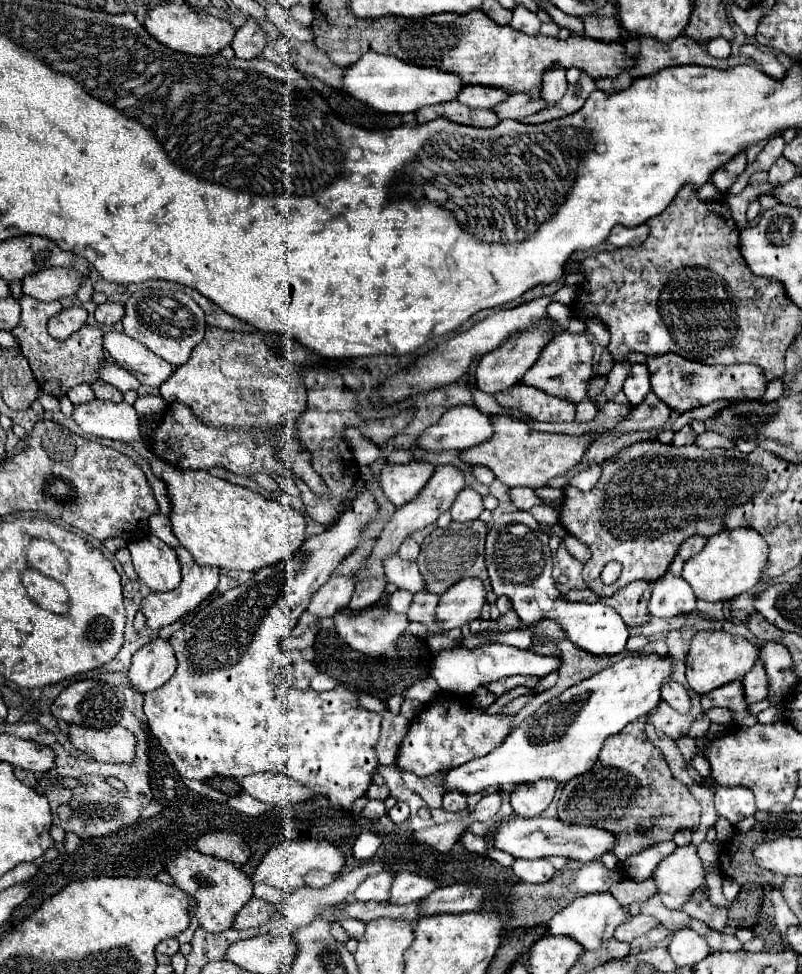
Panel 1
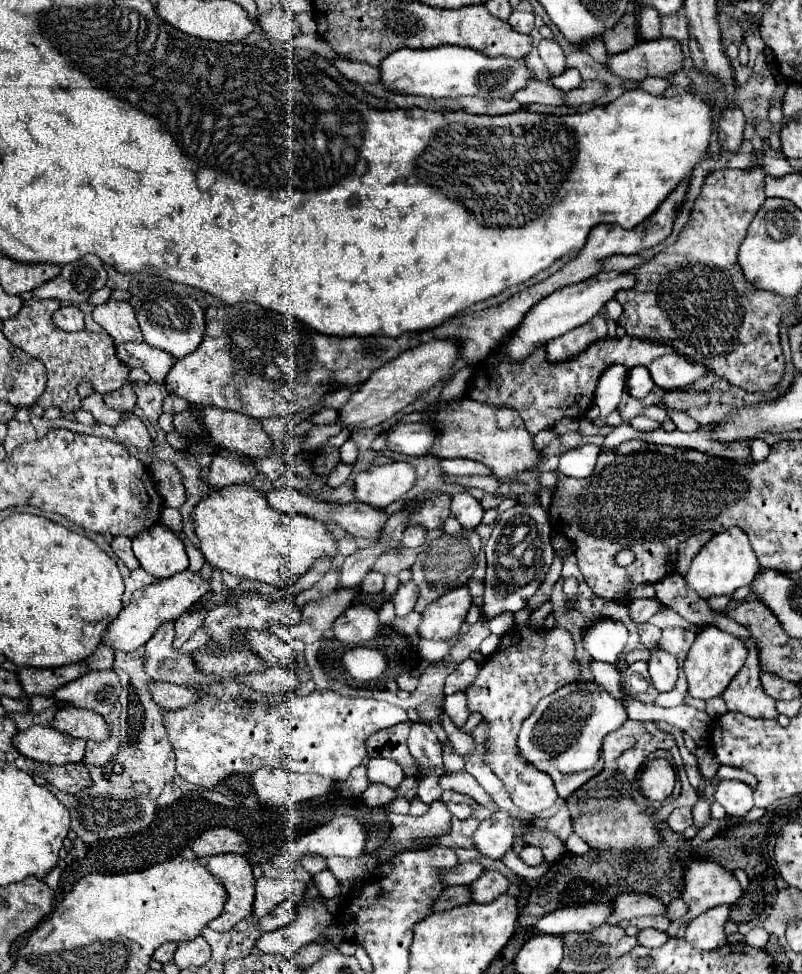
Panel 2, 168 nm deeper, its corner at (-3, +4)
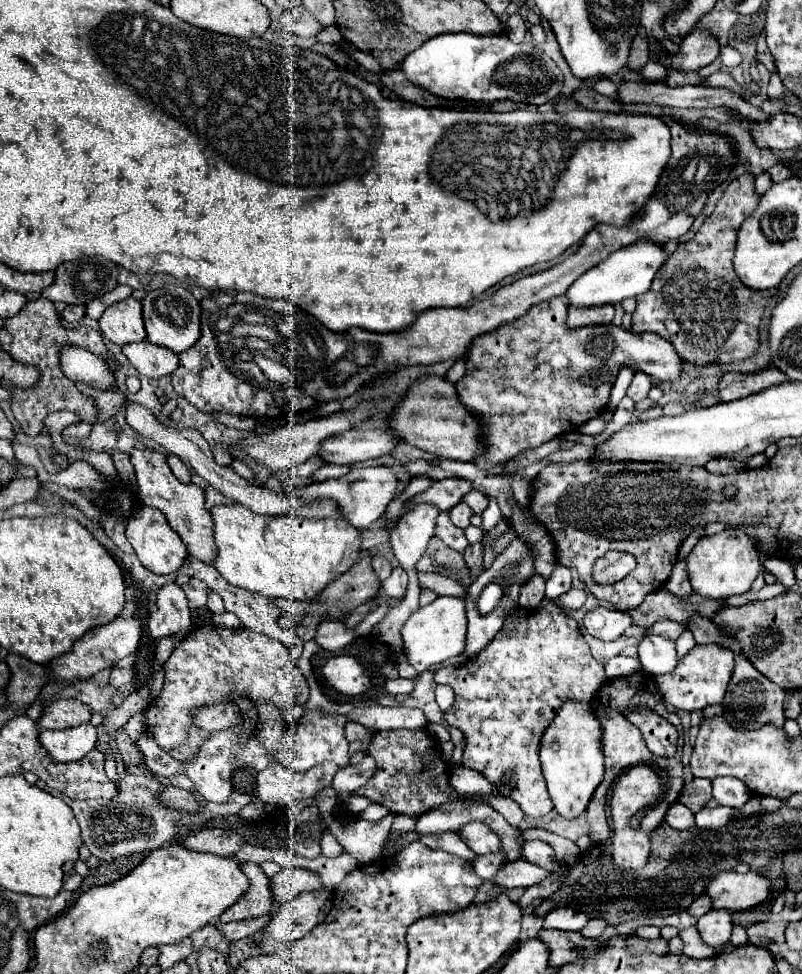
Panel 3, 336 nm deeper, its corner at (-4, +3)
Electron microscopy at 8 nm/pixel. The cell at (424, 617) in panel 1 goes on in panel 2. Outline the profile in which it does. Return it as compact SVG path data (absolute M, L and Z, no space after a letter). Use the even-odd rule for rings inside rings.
M414 580L400 584L394 598L392 598L394 608L396 608L396 616L406 616L410 610L414 610L416 598L418 598L418 586L414 584Z

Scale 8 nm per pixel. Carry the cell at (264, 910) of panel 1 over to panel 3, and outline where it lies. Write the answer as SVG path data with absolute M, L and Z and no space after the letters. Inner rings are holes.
M295 867L295 869L285 869L279 871L275 877L271 877L271 893L273 893L273 911L279 909L279 905L285 905L291 897L303 893L303 891L311 891L311 889L319 889L321 881L315 873Z

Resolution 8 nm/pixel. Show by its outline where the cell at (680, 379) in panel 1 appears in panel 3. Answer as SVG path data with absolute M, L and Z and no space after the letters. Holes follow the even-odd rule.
M561 295L471 343L465 359L467 373L457 383L457 393L463 405L483 419L487 461L501 463L599 417L623 367L643 371L657 381L681 377L683 361L667 339L655 333L635 335L615 325L571 331L565 319L567 299Z

